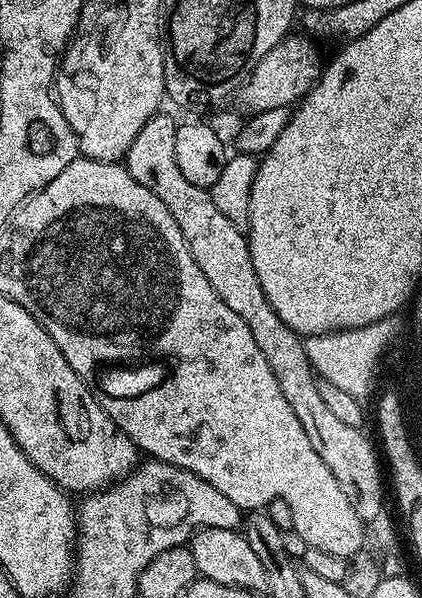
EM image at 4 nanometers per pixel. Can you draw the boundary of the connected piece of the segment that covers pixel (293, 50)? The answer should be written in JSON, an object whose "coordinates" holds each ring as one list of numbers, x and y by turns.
{"coordinates":[[289,34,284,40,277,42,277,46,273,46,273,50,269,50,269,54,265,54,265,58,252,68,246,77,241,88,241,96,243,92,243,104,248,108,248,113,298,105,319,80,321,60,319,64,319,52,311,41,314,39,307,34,295,35]]}

